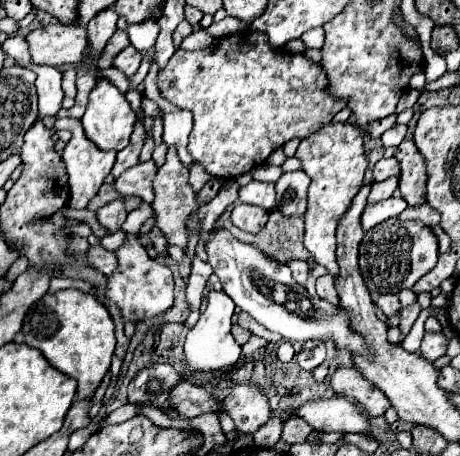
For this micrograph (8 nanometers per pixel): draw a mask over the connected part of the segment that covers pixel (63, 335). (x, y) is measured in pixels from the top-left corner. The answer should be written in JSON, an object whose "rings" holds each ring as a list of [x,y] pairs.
{"rings":[[[69,288],[43,296],[29,310],[23,324],[23,336],[25,344],[41,350],[53,368],[77,380],[79,400],[93,396],[109,372],[115,350],[115,326],[107,308],[93,294]]]}

